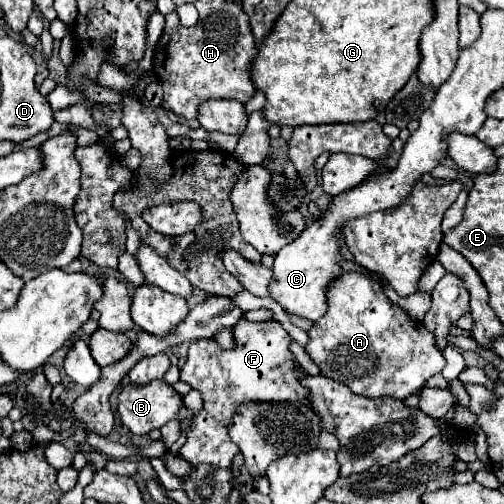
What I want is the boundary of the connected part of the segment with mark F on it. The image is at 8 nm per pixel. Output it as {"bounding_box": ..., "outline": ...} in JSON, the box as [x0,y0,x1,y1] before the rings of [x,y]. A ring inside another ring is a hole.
{"bounding_box":[178,317,310,467],"outline":[[[242,317],[238,325],[232,327],[232,333],[232,349],[222,349],[216,339],[194,341],[188,349],[188,359],[180,369],[180,379],[192,385],[192,389],[198,389],[204,399],[204,409],[194,419],[188,439],[178,451],[192,465],[208,463],[214,467],[232,467],[240,449],[230,443],[228,427],[238,405],[246,405],[248,401],[304,401],[304,405],[310,405],[310,393],[306,393],[306,389],[300,385],[304,369],[296,363],[290,351],[292,337],[278,321],[250,323]]]}

